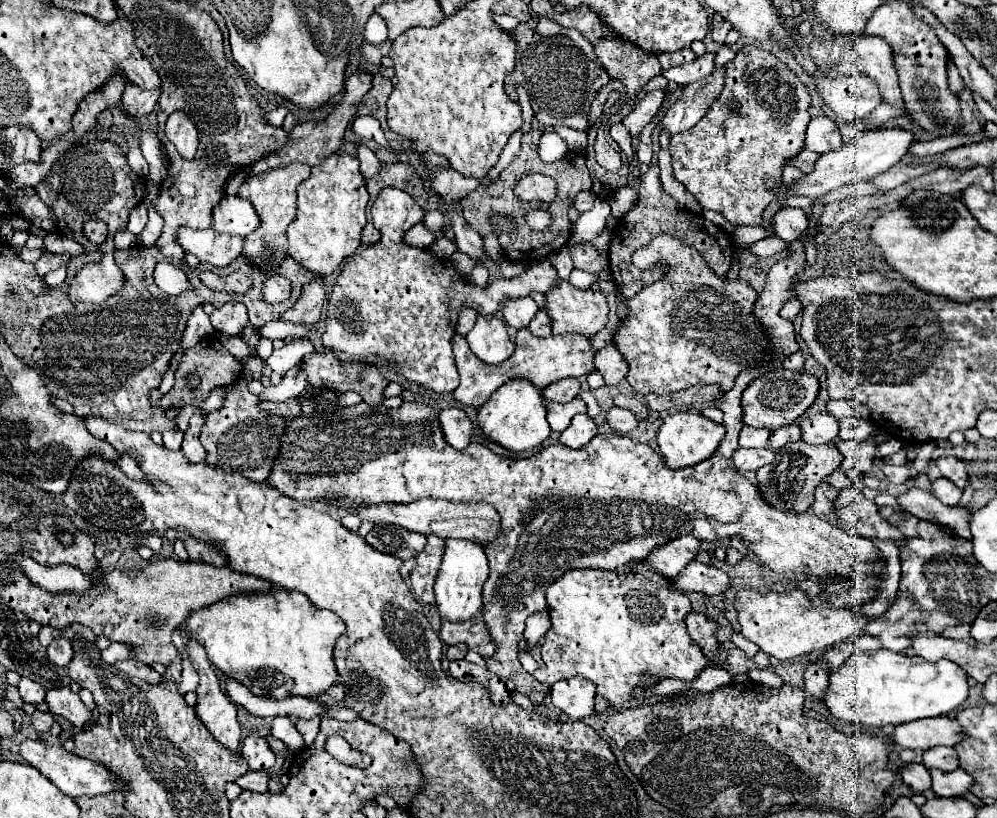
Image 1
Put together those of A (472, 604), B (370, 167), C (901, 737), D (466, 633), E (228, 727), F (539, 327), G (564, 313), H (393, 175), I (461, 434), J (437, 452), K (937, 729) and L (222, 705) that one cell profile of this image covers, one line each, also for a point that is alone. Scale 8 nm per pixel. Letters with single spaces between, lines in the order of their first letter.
A
B
C K
D
E L
F
G
H
I
J

